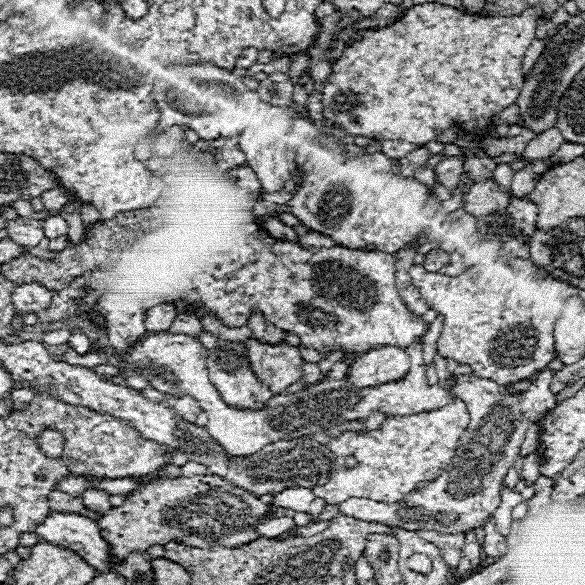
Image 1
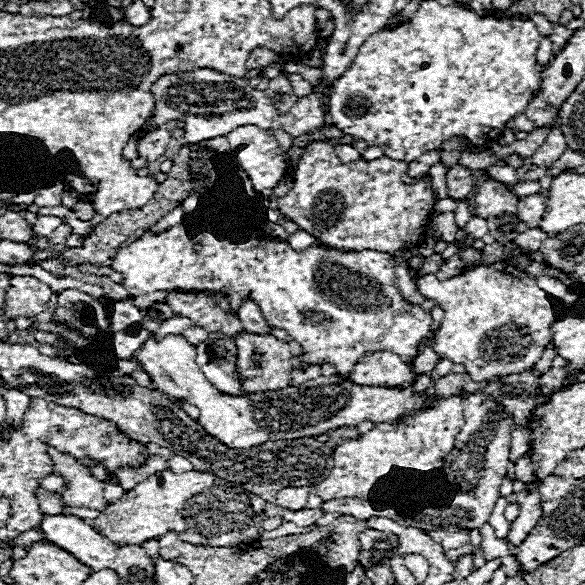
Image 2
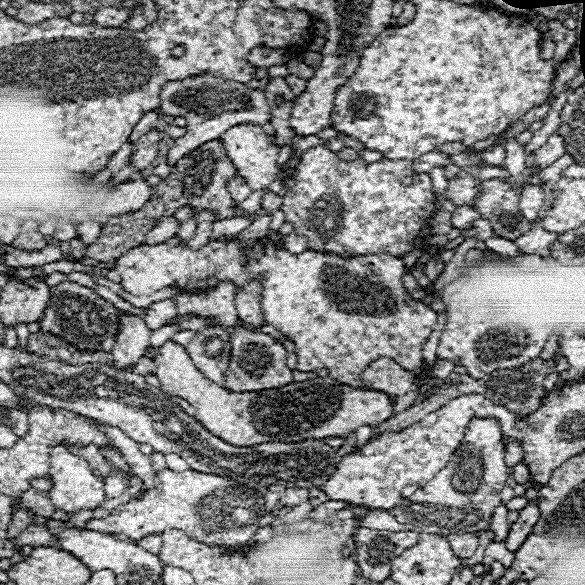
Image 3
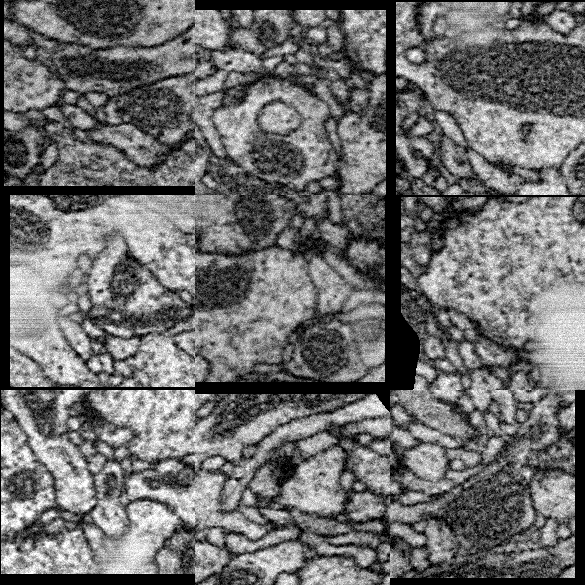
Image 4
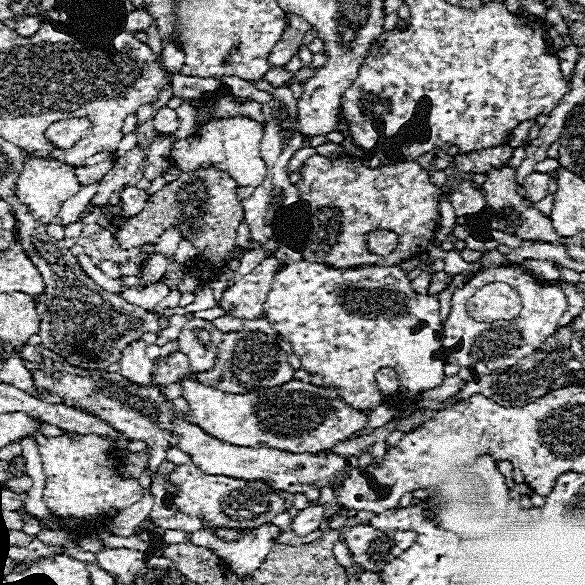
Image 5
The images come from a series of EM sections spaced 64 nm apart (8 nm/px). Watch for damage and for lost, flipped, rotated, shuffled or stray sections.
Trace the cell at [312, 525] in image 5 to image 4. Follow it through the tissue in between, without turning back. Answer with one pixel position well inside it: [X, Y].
[77, 118]

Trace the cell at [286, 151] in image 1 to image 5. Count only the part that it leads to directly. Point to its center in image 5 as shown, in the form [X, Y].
[234, 144]

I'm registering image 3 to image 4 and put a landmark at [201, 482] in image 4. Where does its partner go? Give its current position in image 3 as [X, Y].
[188, 479]

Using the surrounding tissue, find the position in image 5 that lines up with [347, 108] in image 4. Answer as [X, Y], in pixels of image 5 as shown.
[428, 293]

